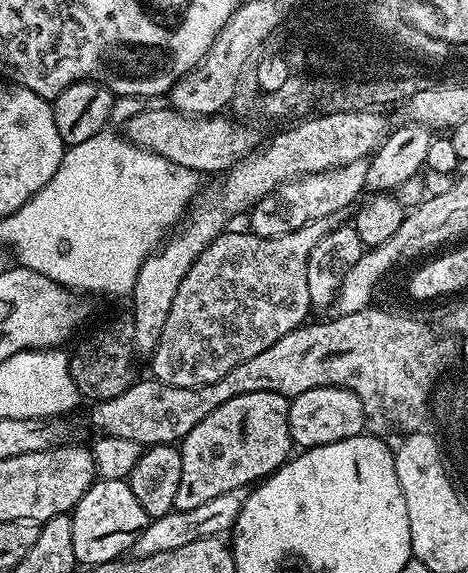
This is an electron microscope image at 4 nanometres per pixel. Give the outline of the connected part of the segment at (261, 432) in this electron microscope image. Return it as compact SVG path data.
M253 391L249 395L237 395L233 399L221 403L221 407L217 407L217 411L209 411L209 415L205 415L205 419L201 419L201 423L197 423L197 427L193 427L193 431L189 431L189 435L184 437L179 445L179 454L181 455L181 484L177 486L175 508L192 509L193 507L201 507L201 503L205 503L209 499L214 499L217 495L222 495L224 491L247 489L262 481L263 478L268 477L270 473L274 473L276 469L280 469L293 453L293 442L289 435L290 406L290 400L283 397L280 393L274 393L273 391Z

